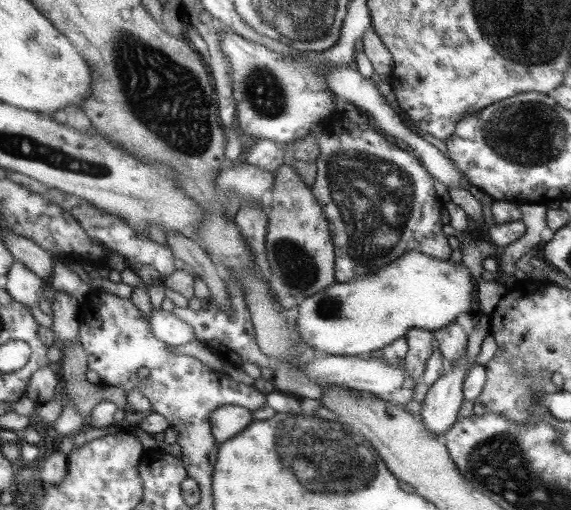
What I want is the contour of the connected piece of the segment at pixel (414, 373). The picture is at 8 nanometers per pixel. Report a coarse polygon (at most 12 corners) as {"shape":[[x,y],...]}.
{"shape":[[409,328],[404,368],[418,382],[431,353],[432,332]]}

